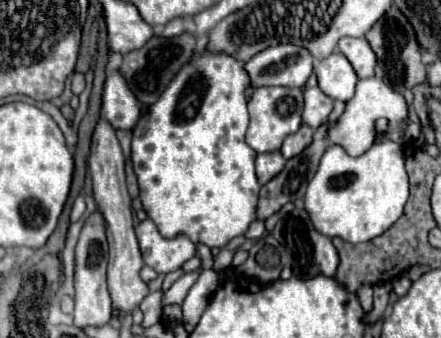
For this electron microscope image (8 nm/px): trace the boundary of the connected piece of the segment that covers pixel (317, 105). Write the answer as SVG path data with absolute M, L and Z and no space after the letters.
M307 87L305 89L305 111L303 121L317 129L323 123L327 123L329 113L333 111L333 99L327 97L319 87Z

